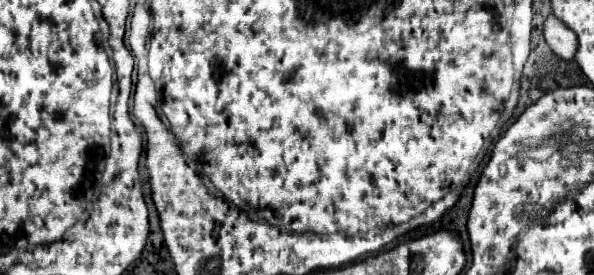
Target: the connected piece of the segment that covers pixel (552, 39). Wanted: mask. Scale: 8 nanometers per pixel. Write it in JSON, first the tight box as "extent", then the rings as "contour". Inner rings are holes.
{"extent":[544,16,576,62],"contour":[[[550,16],[544,22],[544,38],[548,42],[548,46],[552,48],[552,52],[556,56],[560,56],[566,62],[574,60],[576,54],[576,34],[558,18]]]}

